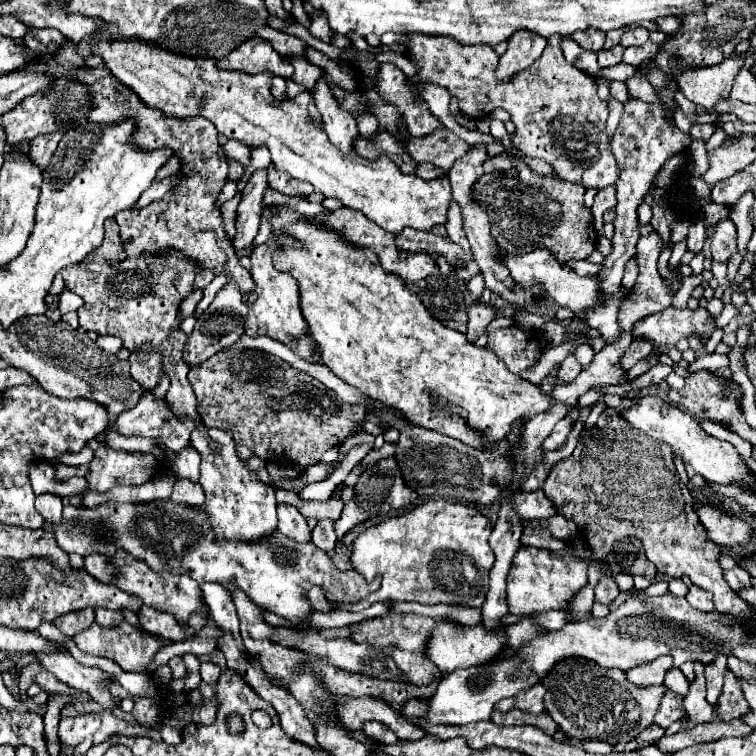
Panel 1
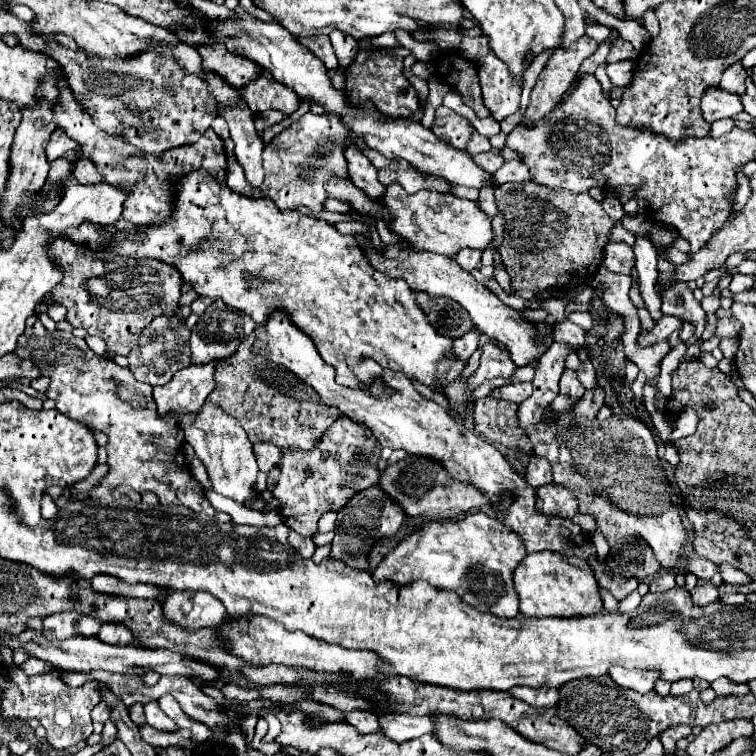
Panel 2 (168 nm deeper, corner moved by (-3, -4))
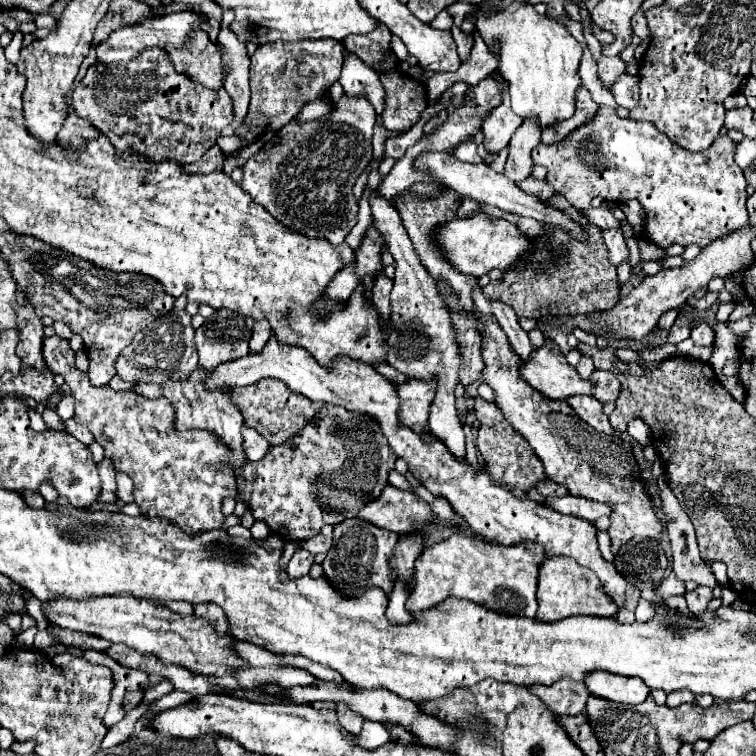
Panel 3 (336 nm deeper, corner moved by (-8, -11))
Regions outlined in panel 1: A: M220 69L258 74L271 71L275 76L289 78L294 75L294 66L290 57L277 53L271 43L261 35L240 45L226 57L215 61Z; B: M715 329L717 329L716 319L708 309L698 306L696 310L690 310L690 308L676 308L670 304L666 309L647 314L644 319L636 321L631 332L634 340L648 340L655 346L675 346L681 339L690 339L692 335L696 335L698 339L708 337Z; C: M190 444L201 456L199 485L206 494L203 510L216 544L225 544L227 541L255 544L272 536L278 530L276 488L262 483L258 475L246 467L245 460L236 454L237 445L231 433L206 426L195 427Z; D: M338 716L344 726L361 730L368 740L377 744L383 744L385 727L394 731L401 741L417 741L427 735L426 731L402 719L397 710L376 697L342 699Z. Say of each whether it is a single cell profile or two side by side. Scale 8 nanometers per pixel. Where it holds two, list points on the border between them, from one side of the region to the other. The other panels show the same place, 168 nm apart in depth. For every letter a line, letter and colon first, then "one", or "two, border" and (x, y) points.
A: one
B: one
C: one
D: two, border (385, 726), (379, 721), (368, 720), (361, 729)

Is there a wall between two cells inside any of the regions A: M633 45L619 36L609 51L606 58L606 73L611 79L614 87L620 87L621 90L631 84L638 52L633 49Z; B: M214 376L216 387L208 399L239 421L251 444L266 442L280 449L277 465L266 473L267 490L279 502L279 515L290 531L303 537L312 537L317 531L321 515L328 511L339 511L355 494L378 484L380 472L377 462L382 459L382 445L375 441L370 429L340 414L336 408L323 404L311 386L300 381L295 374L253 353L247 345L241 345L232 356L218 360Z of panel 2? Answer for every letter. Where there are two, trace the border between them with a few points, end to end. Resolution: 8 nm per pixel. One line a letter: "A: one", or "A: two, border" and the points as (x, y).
A: two, border (634, 63), (631, 60), (623, 59), (607, 64)
B: two, border (339, 413), (310, 449), (282, 448), (280, 450)

